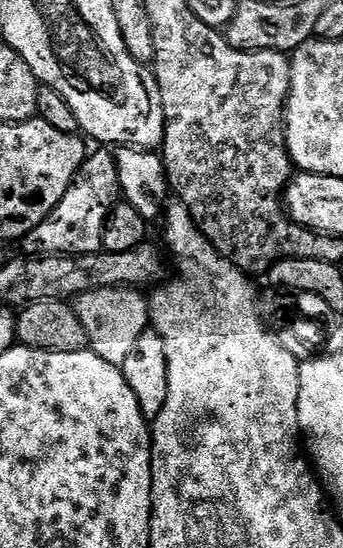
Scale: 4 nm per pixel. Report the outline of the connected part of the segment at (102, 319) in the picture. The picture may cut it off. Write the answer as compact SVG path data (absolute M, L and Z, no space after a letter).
M112 286L106 290L88 290L76 299L75 309L83 324L88 349L107 360L107 364L121 367L131 348L135 348L135 340L139 340L139 336L146 333L150 325L146 301L137 294L140 293L133 288Z

